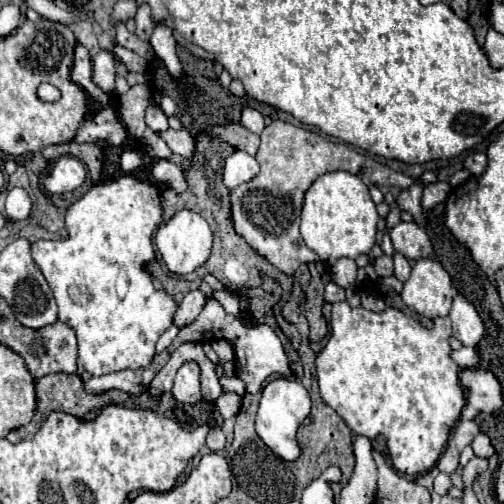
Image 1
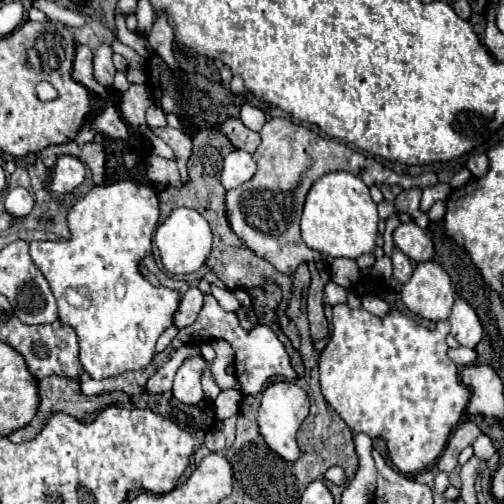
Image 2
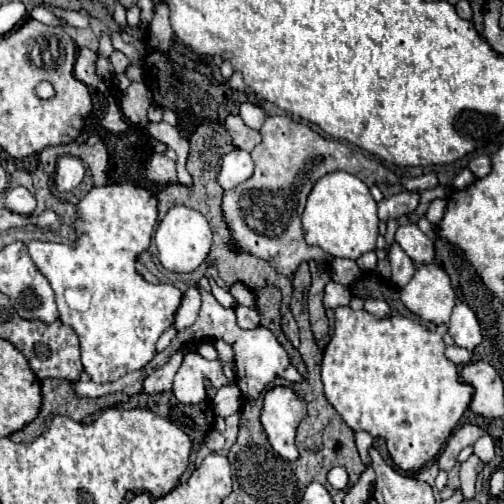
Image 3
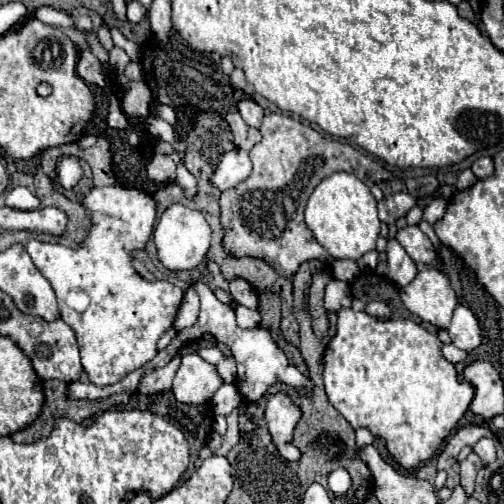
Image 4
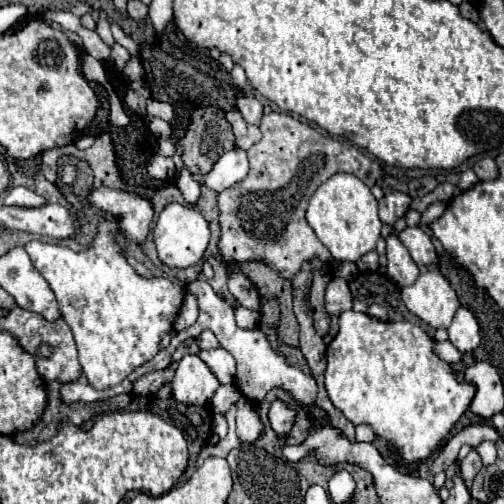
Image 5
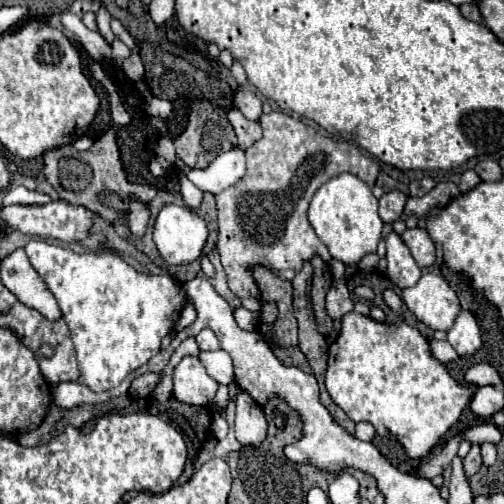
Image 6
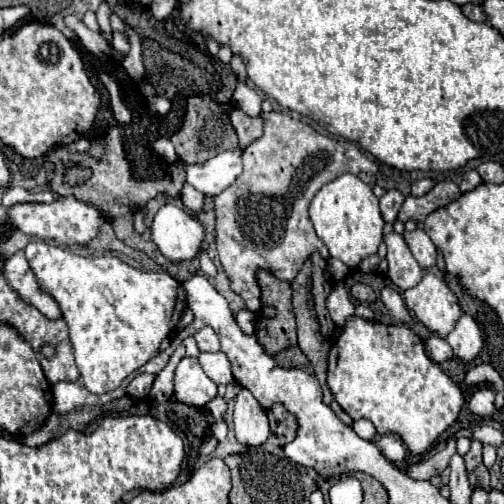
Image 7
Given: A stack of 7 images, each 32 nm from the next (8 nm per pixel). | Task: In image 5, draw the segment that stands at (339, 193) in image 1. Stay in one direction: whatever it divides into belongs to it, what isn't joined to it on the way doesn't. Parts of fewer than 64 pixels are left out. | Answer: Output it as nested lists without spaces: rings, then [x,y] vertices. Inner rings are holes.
[[[334,174],[324,184],[318,186],[310,198],[306,220],[320,238],[320,242],[330,250],[332,258],[338,262],[356,262],[366,252],[376,250],[380,238],[382,222],[378,218],[378,202],[370,188],[352,174]]]

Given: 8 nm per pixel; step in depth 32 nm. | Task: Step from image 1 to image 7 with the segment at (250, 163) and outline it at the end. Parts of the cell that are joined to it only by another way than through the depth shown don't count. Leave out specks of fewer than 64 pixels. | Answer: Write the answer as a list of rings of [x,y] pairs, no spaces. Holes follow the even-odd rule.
[[[240,150],[222,152],[202,164],[190,164],[186,168],[186,182],[204,196],[214,198],[240,176],[240,168]]]

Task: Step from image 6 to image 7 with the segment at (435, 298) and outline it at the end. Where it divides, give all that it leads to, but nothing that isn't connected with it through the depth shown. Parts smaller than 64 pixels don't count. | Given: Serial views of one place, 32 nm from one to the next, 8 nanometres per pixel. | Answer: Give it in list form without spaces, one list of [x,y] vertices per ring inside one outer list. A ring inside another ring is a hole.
[[[426,272],[422,282],[406,290],[402,296],[408,310],[412,310],[428,330],[440,334],[442,338],[454,330],[454,324],[462,316],[454,292],[432,272]]]

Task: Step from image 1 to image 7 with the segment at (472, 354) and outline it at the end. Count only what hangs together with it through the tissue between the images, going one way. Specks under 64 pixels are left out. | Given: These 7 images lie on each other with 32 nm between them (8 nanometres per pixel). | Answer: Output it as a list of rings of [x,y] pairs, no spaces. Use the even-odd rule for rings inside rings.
[[[430,336],[426,342],[426,352],[434,362],[446,362],[452,358],[452,348],[444,338],[438,336]]]

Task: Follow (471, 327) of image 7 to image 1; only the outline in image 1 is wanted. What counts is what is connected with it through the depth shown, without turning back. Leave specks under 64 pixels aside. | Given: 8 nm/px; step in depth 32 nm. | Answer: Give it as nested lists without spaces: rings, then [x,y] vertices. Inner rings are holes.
[[[462,294],[454,298],[450,322],[452,322],[452,336],[460,340],[464,346],[476,346],[480,342],[484,334],[484,324],[480,320],[478,310]]]

